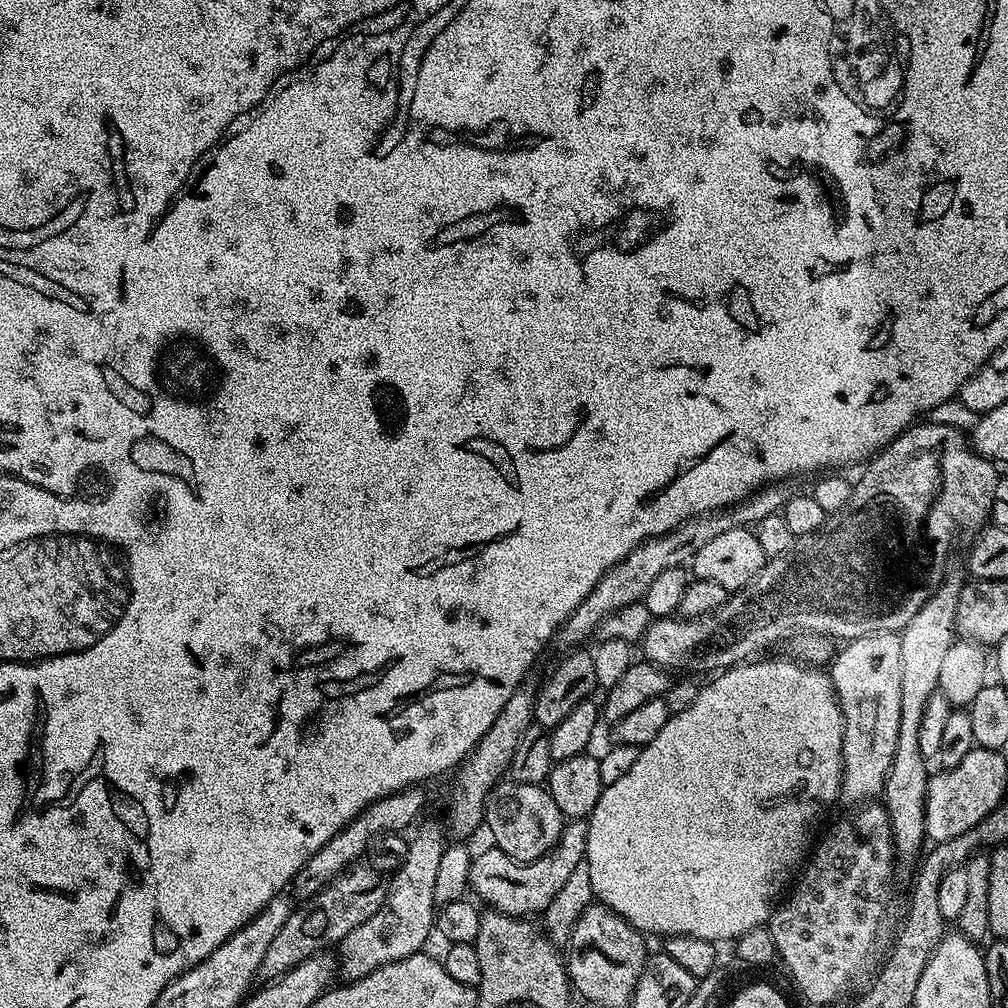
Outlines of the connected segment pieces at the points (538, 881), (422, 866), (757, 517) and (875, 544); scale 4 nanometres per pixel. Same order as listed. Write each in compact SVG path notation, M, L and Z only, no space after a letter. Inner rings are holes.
M574 820L565 823L560 841L556 847L542 858L530 861L529 864L519 864L514 858L507 856L501 848L488 846L485 852L472 856L469 872L471 891L476 891L485 900L489 909L505 912L508 916L532 918L543 913L550 906L554 894L562 890L566 878L578 870L578 862L586 859L588 854L588 826L584 820Z
M424 818L415 825L414 831L407 837L408 849L400 864L400 869L391 873L388 893L378 910L378 914L373 914L370 918L366 918L366 922L362 922L362 926L350 930L350 934L346 934L346 938L338 945L338 972L341 977L344 975L345 981L362 978L390 962L398 962L402 958L412 956L425 947L423 944L427 942L428 935L433 935L438 911L434 885L437 880L438 865L441 863L442 854L446 847L444 836L446 837L446 832L441 821L439 824L436 820Z
M780 482L767 485L759 492L752 493L748 499L741 500L739 504L733 504L727 510L696 516L692 520L687 520L685 524L678 525L674 530L661 536L654 536L651 540L638 545L633 552L626 554L626 558L622 558L622 562L614 565L594 586L594 590L590 590L588 597L564 619L563 624L556 631L554 644L564 648L560 650L576 650L587 645L584 643L595 637L596 628L602 622L602 618L622 610L622 606L630 606L643 601L646 590L650 590L654 578L658 578L662 570L687 565L692 556L698 554L702 546L706 546L706 542L718 538L718 534L726 534L726 530L754 526L762 522L762 518L780 512L790 495L789 489L786 490L784 487L785 485Z
M923 423L901 432L867 465L869 468L861 474L860 481L855 481L850 502L842 511L829 515L818 530L797 536L786 554L771 557L764 569L747 586L731 593L718 610L709 616L653 619L642 641L643 659L665 670L677 668L680 674L696 674L692 672L727 670L795 632L813 632L811 635L816 638L847 642L866 634L900 632L905 628L944 581L952 539L989 519L998 479L997 465L973 450L961 429ZM936 496L948 496L941 512L935 508Z

